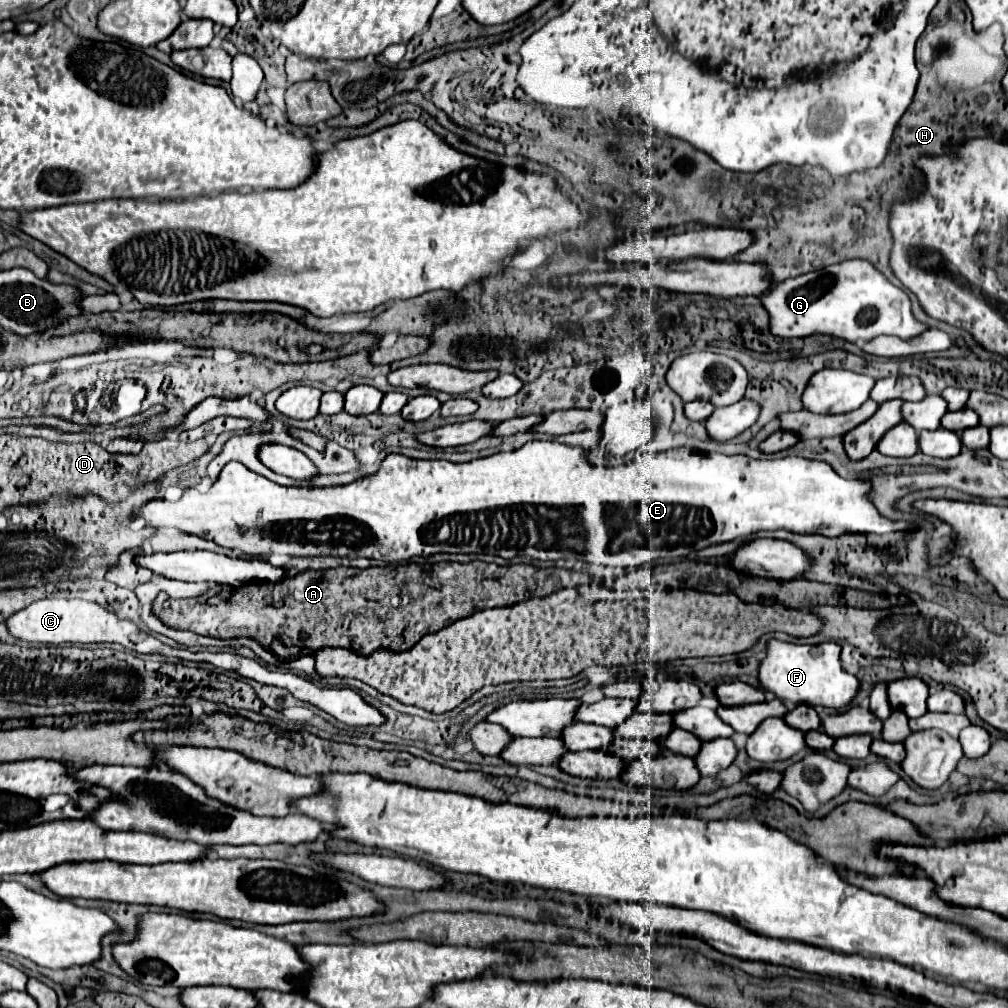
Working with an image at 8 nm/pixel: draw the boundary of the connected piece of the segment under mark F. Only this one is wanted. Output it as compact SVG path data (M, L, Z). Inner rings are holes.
M771 640L767 644L767 658L759 666L759 680L763 688L773 692L779 700L841 710L847 708L857 696L859 680L843 670L839 654L841 654L841 646L837 642L801 646L801 644Z

